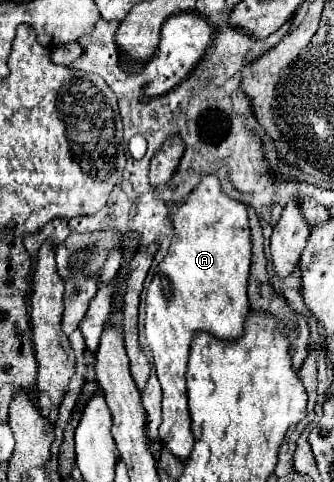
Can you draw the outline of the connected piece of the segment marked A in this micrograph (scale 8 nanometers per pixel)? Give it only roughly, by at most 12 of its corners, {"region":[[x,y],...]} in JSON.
{"region":[[203,176],[147,288],[159,440],[193,450],[191,340],[249,314],[247,208]]}

